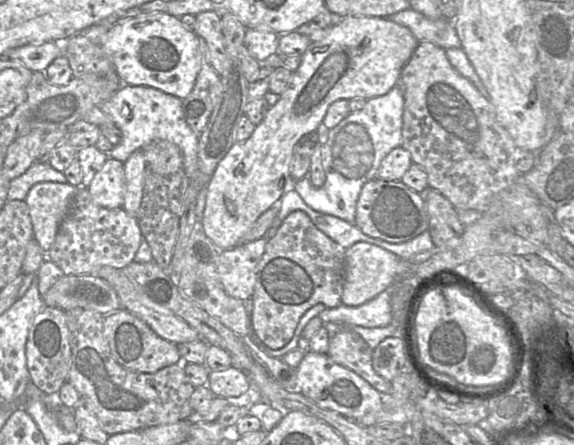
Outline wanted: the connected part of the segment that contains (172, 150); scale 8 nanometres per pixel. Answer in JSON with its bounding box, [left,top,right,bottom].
[141,140,183,176]

